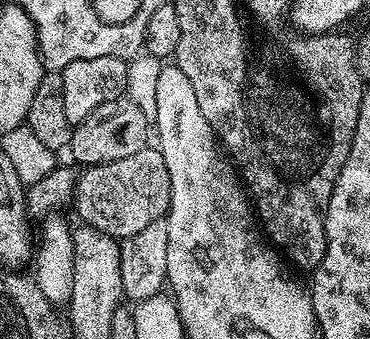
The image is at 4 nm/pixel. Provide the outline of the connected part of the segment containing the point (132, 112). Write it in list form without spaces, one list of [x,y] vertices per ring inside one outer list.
[[[130,97],[109,100],[101,104],[101,108],[93,108],[93,112],[85,116],[85,120],[74,123],[69,139],[69,151],[71,150],[72,158],[70,161],[86,168],[93,165],[105,165],[109,161],[132,156],[135,152],[141,152],[149,146],[147,130],[149,134],[149,120],[145,112],[141,112],[141,108],[132,102]]]

